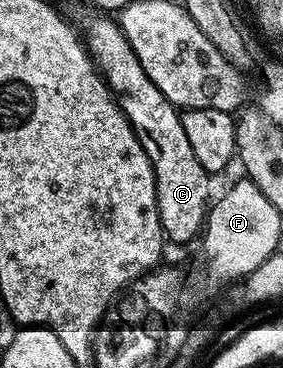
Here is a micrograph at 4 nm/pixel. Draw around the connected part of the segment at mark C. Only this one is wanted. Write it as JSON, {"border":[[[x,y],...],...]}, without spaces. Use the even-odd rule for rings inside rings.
{"border":[[[114,19],[93,21],[87,32],[85,31],[85,43],[95,61],[95,67],[114,92],[119,109],[126,114],[145,154],[149,154],[149,162],[155,171],[157,210],[164,237],[170,243],[171,240],[175,244],[189,243],[205,227],[209,201],[212,199],[212,177],[205,166],[197,162],[197,154],[193,154],[193,146],[189,146],[185,126],[181,126],[180,113],[171,105],[169,98],[165,98],[165,94],[161,94],[161,90],[157,90],[157,86],[149,82],[145,66],[141,66],[137,54],[133,54],[133,46],[129,46],[125,34]]]}

